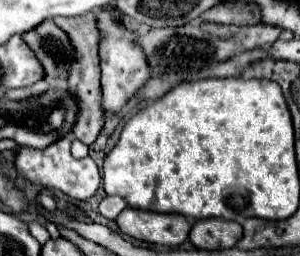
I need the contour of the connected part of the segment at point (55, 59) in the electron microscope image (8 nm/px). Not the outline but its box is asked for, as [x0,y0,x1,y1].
[23,20,75,80]

